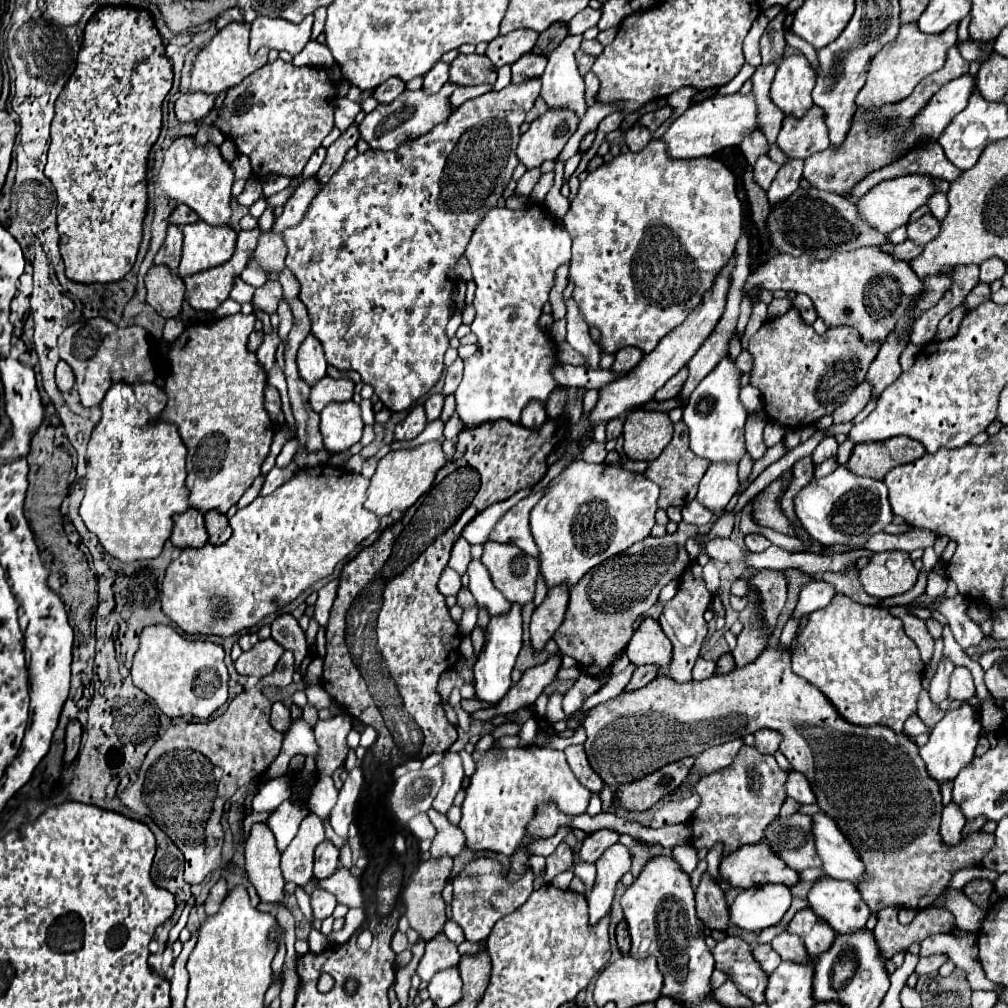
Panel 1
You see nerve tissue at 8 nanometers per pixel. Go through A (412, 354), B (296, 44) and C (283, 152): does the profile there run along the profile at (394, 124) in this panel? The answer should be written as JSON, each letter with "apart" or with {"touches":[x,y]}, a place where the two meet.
{"A":{"touches":[413,138]},"B":"apart","C":"apart"}

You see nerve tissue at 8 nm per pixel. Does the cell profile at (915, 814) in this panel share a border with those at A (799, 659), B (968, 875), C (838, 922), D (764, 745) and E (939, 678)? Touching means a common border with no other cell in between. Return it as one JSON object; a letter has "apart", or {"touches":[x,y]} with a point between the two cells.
{"A":{"touches":[835,707]},"B":{"touches":[955,872]},"C":{"touches":[863,900]},"D":{"touches":[772,729]},"E":"apart"}

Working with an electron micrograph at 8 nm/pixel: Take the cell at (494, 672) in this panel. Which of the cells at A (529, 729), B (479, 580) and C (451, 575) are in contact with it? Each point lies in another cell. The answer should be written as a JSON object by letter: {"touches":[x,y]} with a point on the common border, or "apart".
{"A":"apart","B":{"touches":[502,613]},"C":"apart"}

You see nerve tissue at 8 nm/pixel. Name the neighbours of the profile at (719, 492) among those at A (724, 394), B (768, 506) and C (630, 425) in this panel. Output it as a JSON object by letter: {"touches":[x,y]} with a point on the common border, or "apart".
{"A":{"touches":[723,461]},"B":"apart","C":"apart"}

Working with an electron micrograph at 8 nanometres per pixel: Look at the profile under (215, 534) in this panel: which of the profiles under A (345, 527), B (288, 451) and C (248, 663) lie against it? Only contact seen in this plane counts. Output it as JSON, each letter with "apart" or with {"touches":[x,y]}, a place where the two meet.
{"A":{"touches":[227,540]},"B":"apart","C":"apart"}

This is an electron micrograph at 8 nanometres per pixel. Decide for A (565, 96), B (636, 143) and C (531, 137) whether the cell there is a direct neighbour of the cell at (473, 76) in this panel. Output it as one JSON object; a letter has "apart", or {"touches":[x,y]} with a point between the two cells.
{"A":"apart","B":"apart","C":"apart"}

